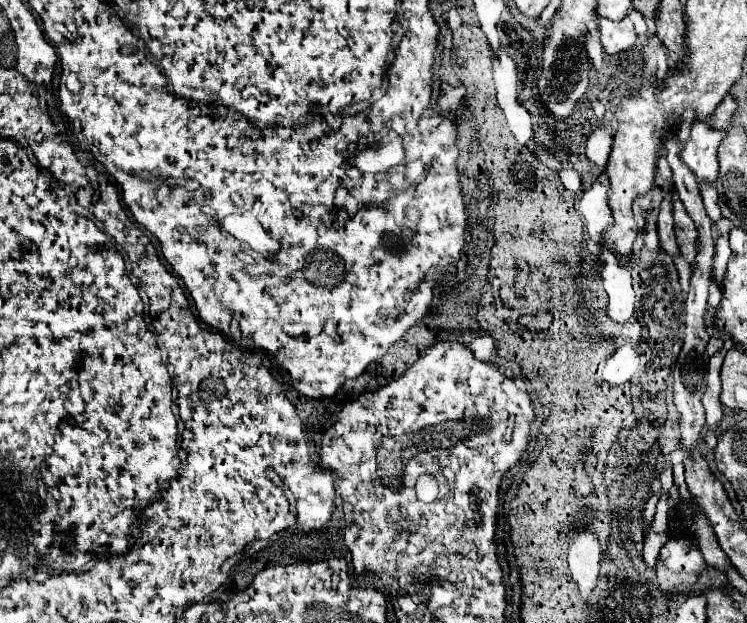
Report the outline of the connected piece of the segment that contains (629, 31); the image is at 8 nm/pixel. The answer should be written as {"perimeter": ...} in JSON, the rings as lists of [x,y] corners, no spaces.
{"perimeter":[[[630,16],[622,18],[620,22],[612,22],[608,18],[602,18],[600,20],[600,34],[602,34],[602,46],[608,54],[628,50],[636,44],[636,32],[634,32]]]}

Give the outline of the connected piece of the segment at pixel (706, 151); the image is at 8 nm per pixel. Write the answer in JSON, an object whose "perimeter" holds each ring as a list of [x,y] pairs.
{"perimeter":[[[694,120],[690,130],[690,140],[684,146],[682,160],[690,166],[696,178],[706,178],[714,182],[718,176],[718,146],[724,140],[726,130],[714,130],[706,122]]]}

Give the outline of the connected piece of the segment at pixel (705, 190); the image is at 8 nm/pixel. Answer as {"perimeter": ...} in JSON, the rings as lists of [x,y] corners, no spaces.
{"perimeter":[[[700,180],[700,194],[702,194],[702,202],[704,208],[708,212],[710,220],[720,220],[720,206],[718,206],[718,190],[714,190],[706,180]]]}

